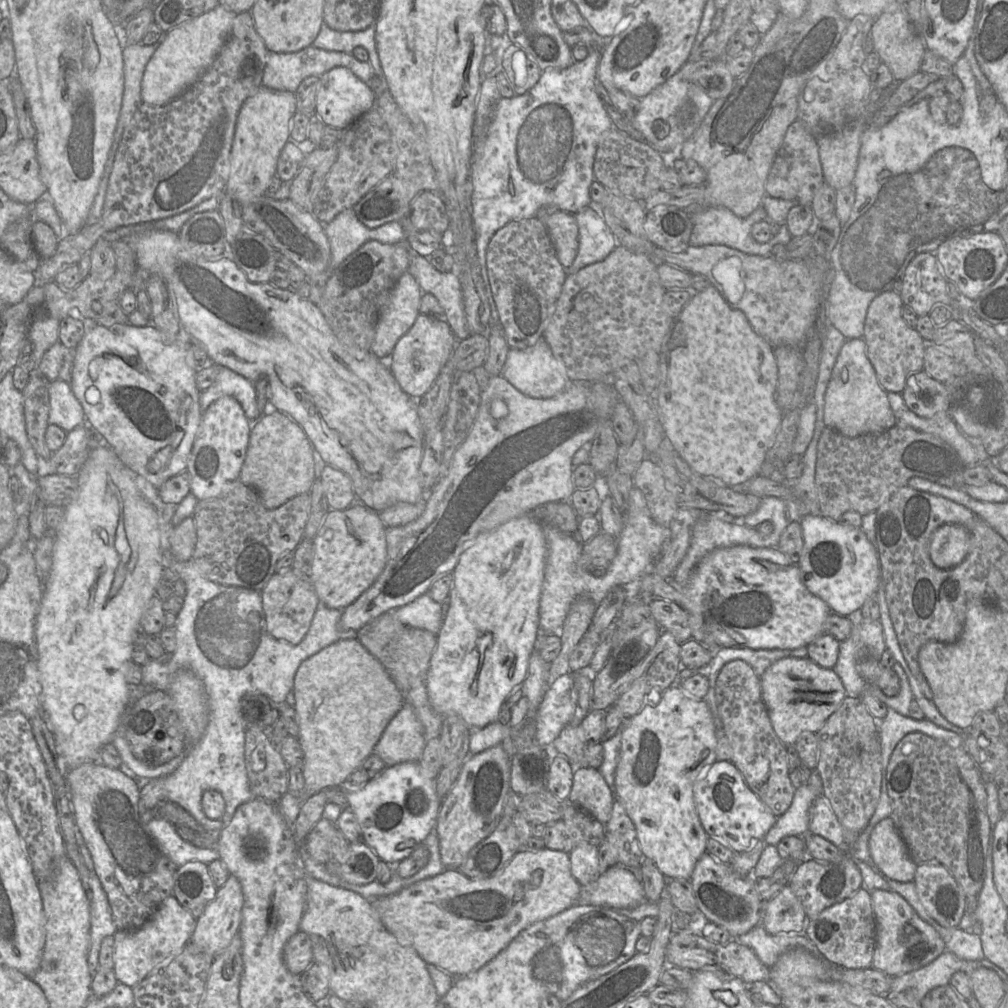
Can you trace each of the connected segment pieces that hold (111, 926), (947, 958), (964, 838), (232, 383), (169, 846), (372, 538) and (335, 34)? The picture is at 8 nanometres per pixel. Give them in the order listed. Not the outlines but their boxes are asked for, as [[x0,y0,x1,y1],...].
[[78,836,117,975],[891,951,1002,999],[886,732,990,895],[199,367,263,422],[147,819,219,867],[311,503,387,610],[313,22,387,86]]

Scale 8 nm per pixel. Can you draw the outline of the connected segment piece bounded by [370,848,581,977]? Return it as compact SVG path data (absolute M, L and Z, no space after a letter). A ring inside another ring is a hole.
M543 848L537 852L518 851L500 874L490 878L470 879L458 869L446 869L395 894L370 901L385 929L399 943L413 948L427 964L435 965L452 977L462 977L486 965L531 924L577 904L580 891L581 885L571 874L569 854Z

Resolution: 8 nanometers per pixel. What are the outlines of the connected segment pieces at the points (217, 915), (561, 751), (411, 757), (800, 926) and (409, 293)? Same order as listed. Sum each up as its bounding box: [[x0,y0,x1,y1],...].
[[189,874,243,957],[553,705,587,767],[373,702,425,767],[761,884,807,934],[371,271,422,360]]

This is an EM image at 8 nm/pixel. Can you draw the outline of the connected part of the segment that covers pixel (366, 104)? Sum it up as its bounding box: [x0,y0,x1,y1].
[315,67,376,130]

